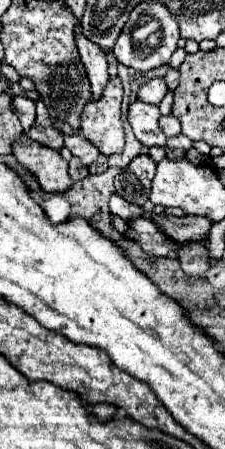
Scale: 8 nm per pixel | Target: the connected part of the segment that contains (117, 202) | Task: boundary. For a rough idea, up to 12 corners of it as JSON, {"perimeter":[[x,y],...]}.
{"perimeter":[[118,194],[110,198],[112,214],[132,220],[142,214],[140,206],[126,202]]}

